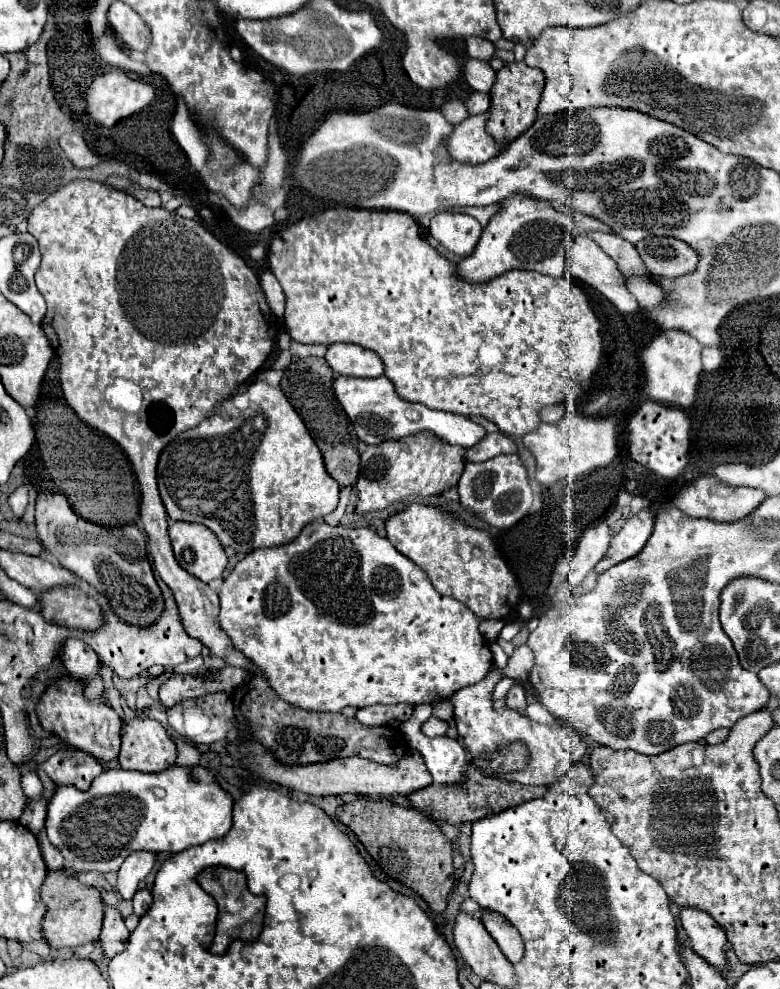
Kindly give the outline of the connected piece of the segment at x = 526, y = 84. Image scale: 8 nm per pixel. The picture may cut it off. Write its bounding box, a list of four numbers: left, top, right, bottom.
[488,62,544,140]

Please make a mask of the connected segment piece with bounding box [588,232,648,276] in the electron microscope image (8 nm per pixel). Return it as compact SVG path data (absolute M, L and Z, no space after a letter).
M592 232L588 234L590 238L594 238L608 256L612 256L620 268L620 272L624 276L638 276L638 274L648 274L646 268L644 268L644 262L640 260L634 244L626 242L626 240L620 240L620 236L616 234L602 234L602 232Z

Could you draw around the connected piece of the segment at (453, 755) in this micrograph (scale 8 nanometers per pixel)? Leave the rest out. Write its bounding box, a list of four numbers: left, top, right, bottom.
[400,705,468,786]

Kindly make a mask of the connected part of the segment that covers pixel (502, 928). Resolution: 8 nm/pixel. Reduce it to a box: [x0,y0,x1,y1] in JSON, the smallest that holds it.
[482,910,524,964]

